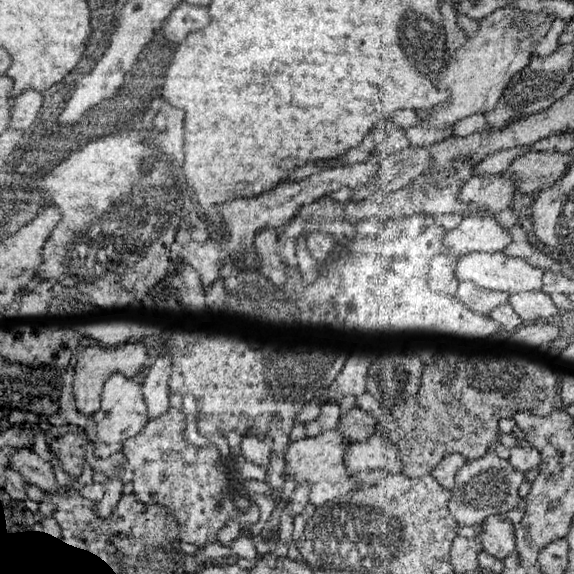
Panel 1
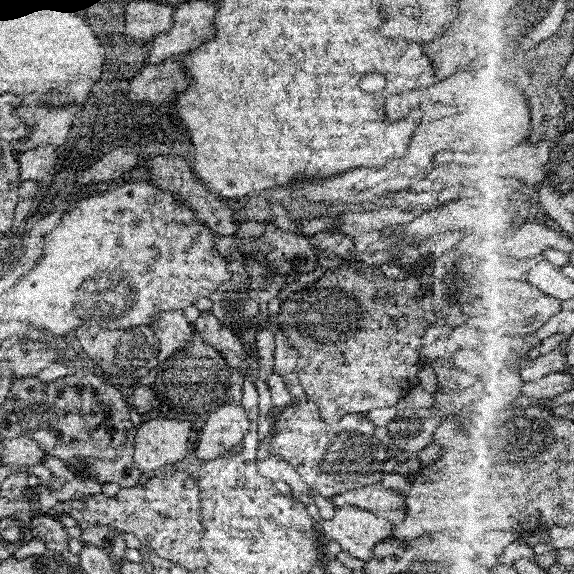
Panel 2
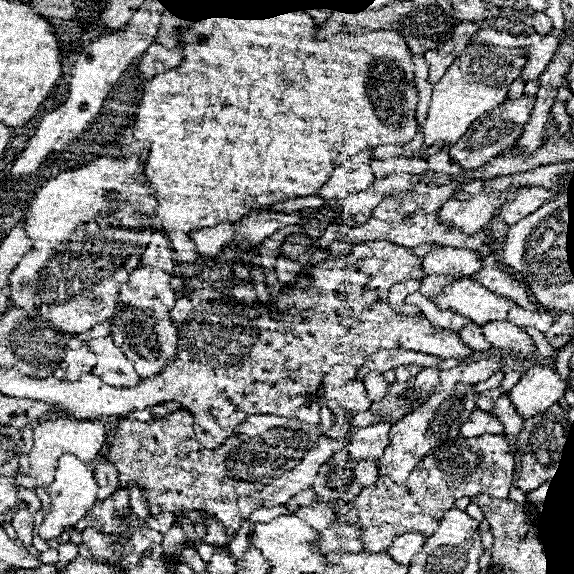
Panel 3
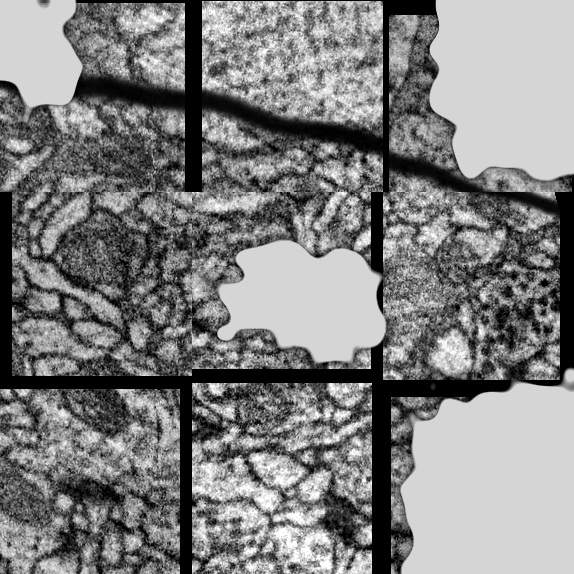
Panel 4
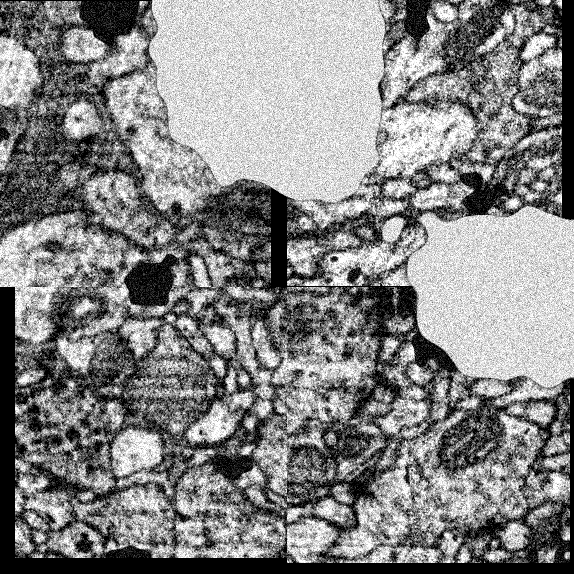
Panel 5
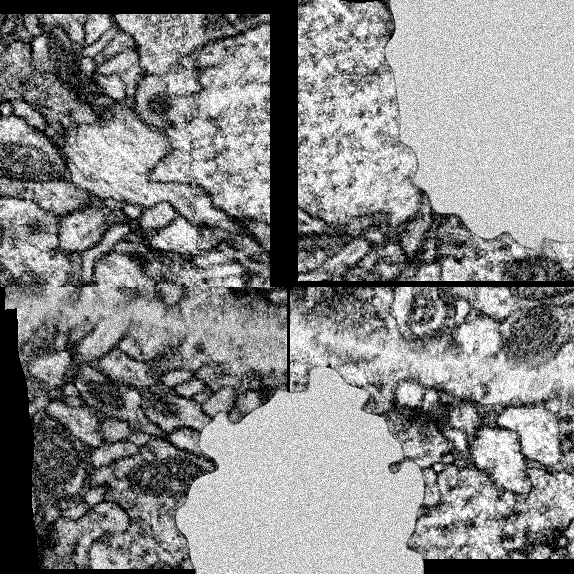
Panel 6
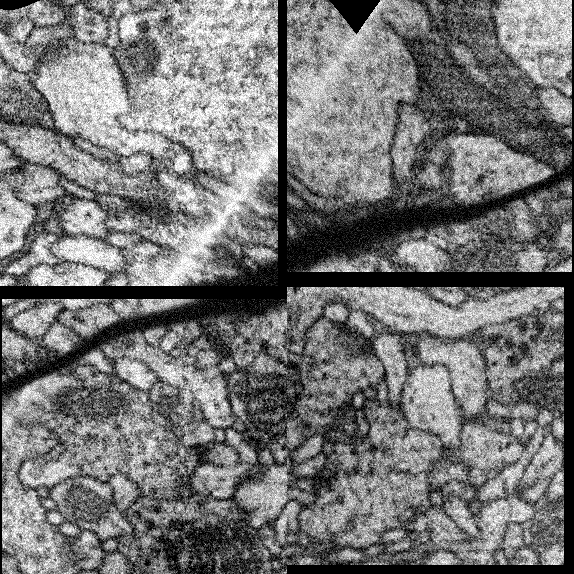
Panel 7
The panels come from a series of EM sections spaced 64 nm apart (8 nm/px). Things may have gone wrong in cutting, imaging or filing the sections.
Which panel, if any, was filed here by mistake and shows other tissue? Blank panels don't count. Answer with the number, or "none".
none

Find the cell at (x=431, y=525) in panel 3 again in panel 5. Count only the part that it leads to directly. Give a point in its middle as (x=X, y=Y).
(x=466, y=474)

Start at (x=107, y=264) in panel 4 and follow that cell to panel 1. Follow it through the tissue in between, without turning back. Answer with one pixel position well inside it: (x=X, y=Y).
(x=481, y=302)

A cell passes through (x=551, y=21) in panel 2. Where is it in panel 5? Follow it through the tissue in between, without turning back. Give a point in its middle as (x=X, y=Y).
(x=483, y=21)

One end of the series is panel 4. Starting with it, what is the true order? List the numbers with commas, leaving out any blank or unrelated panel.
4, 5, 2, 6, 7, 1, 3

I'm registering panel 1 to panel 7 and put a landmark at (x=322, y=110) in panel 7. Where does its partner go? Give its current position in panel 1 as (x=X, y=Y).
(x=252, y=120)

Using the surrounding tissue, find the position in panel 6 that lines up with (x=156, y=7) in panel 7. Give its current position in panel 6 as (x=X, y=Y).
(x=168, y=60)

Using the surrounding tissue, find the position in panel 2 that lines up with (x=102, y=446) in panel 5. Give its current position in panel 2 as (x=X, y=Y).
(x=126, y=440)

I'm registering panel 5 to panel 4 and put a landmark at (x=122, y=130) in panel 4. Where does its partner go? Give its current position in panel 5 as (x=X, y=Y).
(x=410, y=206)

